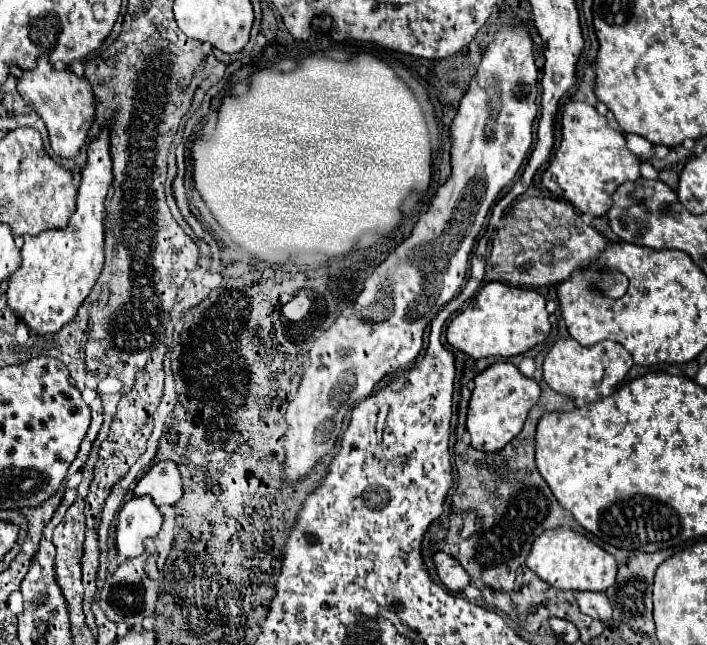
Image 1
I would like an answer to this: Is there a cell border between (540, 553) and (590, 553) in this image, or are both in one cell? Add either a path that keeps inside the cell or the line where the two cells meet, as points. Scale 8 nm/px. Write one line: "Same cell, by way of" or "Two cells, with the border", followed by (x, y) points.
Same cell, by way of (565, 555)

